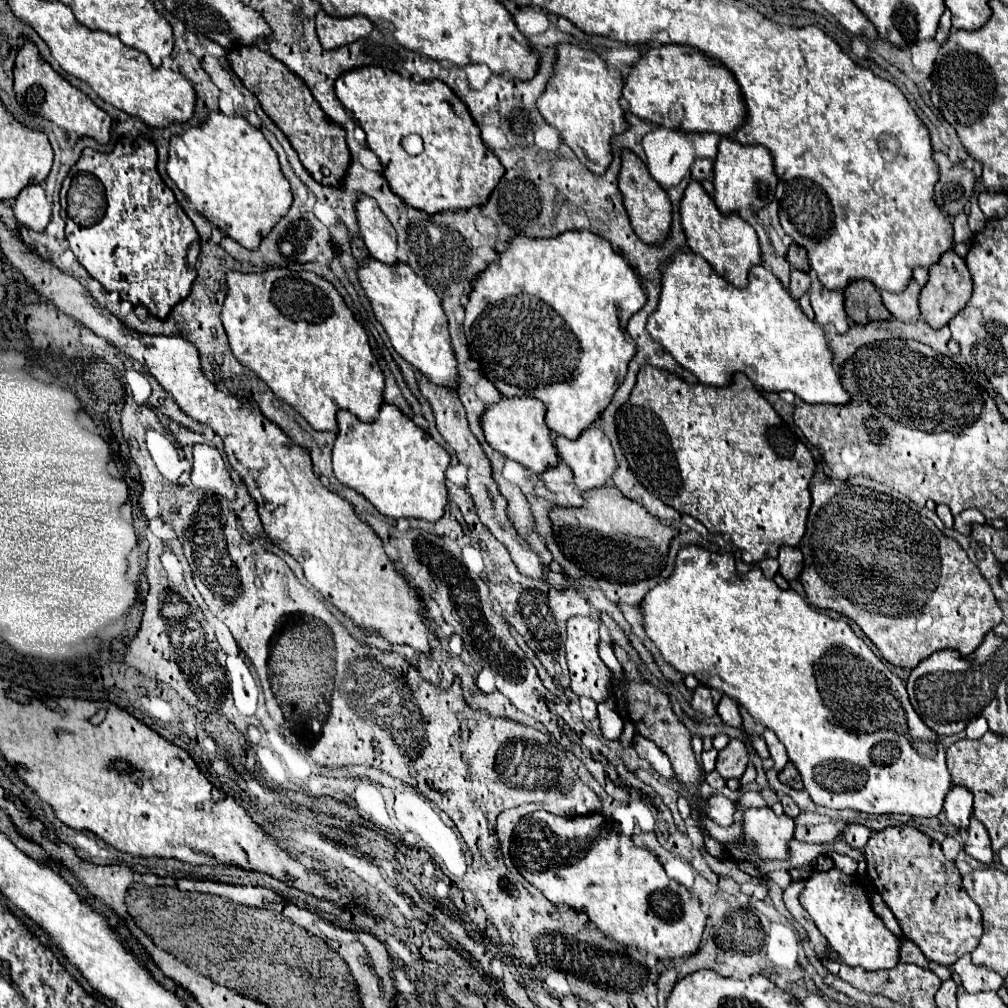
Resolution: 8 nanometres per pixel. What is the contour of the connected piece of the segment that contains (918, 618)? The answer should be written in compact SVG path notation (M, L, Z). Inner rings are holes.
M830 480L830 482L818 482L818 484L810 484L810 494L812 494L812 508L810 508L810 522L816 524L816 534L804 534L802 542L800 542L800 550L804 554L804 570L800 574L800 582L806 590L806 596L808 600L822 608L822 610L836 610L844 616L848 616L850 620L854 620L862 632L878 646L880 654L892 664L892 666L900 666L900 668L916 668L922 660L926 660L928 656L932 656L934 652L938 650L946 650L946 648L952 648L952 650L958 650L960 654L968 656L976 650L976 640L984 640L986 632L990 632L996 624L1002 622L1002 608L1000 608L1000 602L994 598L992 594L992 588L988 584L988 580L980 574L978 566L968 558L968 554L960 548L960 544L952 538L946 538L936 526L932 520L928 520L926 516L914 512L908 504L892 498L892 496L886 496L886 494L880 494L880 492L874 492L870 488L864 488L864 486L850 486L846 482L840 482L840 480Z

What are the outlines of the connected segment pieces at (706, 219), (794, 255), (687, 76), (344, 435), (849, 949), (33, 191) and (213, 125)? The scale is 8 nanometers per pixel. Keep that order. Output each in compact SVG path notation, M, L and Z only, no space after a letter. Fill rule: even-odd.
M692 180L684 192L684 198L680 202L680 214L682 214L682 226L686 232L690 250L696 252L698 256L706 258L716 268L716 272L730 284L734 284L738 288L748 286L750 268L756 264L762 264L756 230L734 212L720 214L714 198L696 180Z
M792 242L790 248L788 248L786 258L788 258L788 262L792 264L792 268L798 268L798 270L804 270L804 272L810 270L810 260L808 260L806 250L804 250L802 246L796 246L796 244Z
M678 44L646 50L626 78L622 96L630 102L632 114L638 118L684 132L714 132L728 136L746 120L746 104L734 74L724 64L718 64L718 60L692 46ZM678 104L684 110L682 116L676 112Z
M382 404L380 416L366 424L348 410L338 412L338 438L334 442L334 476L360 492L374 508L388 518L420 518L436 522L448 504L446 468L450 454L418 428L394 404Z
M832 868L828 872L812 872L804 880L804 890L800 892L800 904L812 916L818 930L826 936L830 948L840 954L840 958L850 966L862 966L866 970L894 968L900 960L900 938L896 938L874 914L864 888L854 876Z
M30 184L28 188L24 188L14 204L12 204L14 216L20 224L32 228L32 230L44 230L48 220L50 220L50 212L52 212L52 204L46 198L46 192L40 184Z
M210 112L202 126L194 126L182 136L172 138L166 170L172 182L186 194L200 214L248 250L256 250L260 246L260 240L268 236L268 230L272 230L286 216L294 200L290 184L280 170L278 154L272 150L262 132L250 126L242 116L232 118L222 112Z

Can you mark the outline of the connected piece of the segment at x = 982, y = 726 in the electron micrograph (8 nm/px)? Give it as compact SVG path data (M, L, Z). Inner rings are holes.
M974 718L966 728L966 736L970 740L980 740L986 732L988 732L988 724L986 724L984 718Z

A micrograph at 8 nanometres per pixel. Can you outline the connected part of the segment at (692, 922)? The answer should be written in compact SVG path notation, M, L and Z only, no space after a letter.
M538 810L520 820L512 834L512 862L520 870L520 874L540 888L544 896L554 904L568 904L578 912L586 912L590 922L594 922L608 938L616 940L624 946L636 946L646 950L660 960L682 958L694 952L700 946L702 932L706 926L708 916L702 912L700 902L692 898L692 894L672 880L658 858L632 842L632 838L612 830L602 814L590 816L574 816L574 818L560 818L550 812Z

